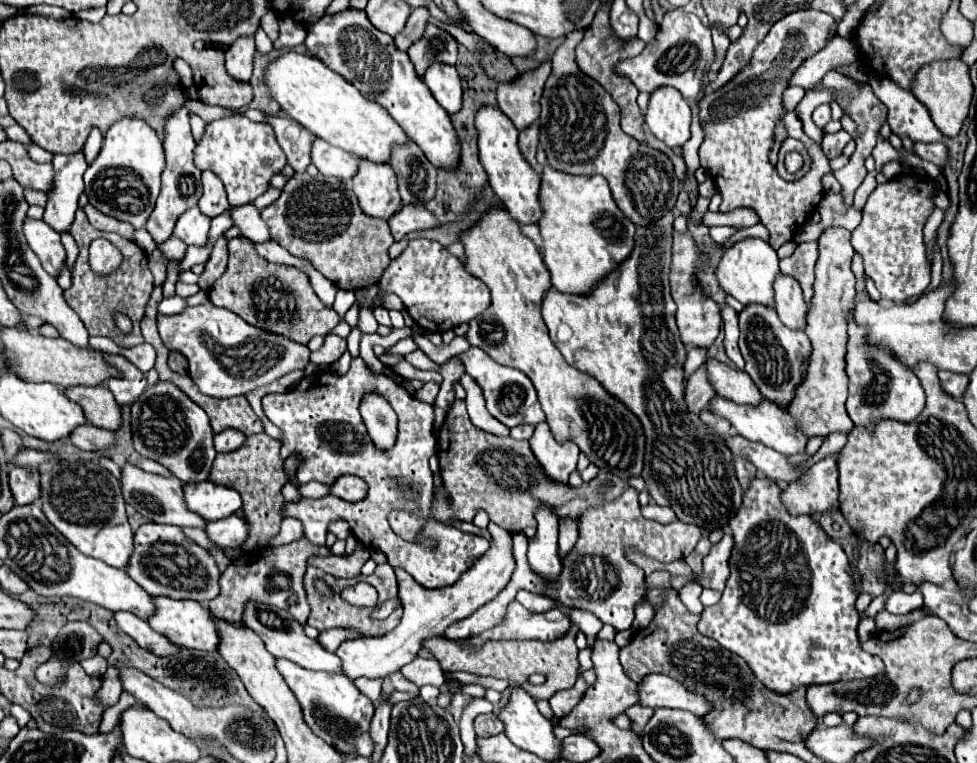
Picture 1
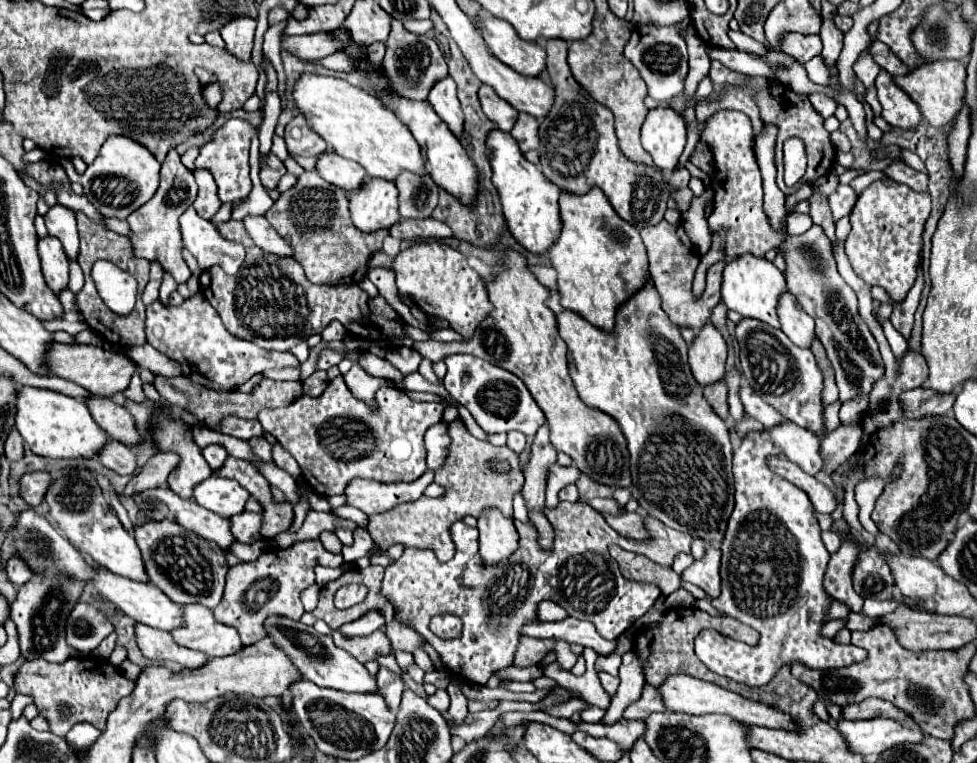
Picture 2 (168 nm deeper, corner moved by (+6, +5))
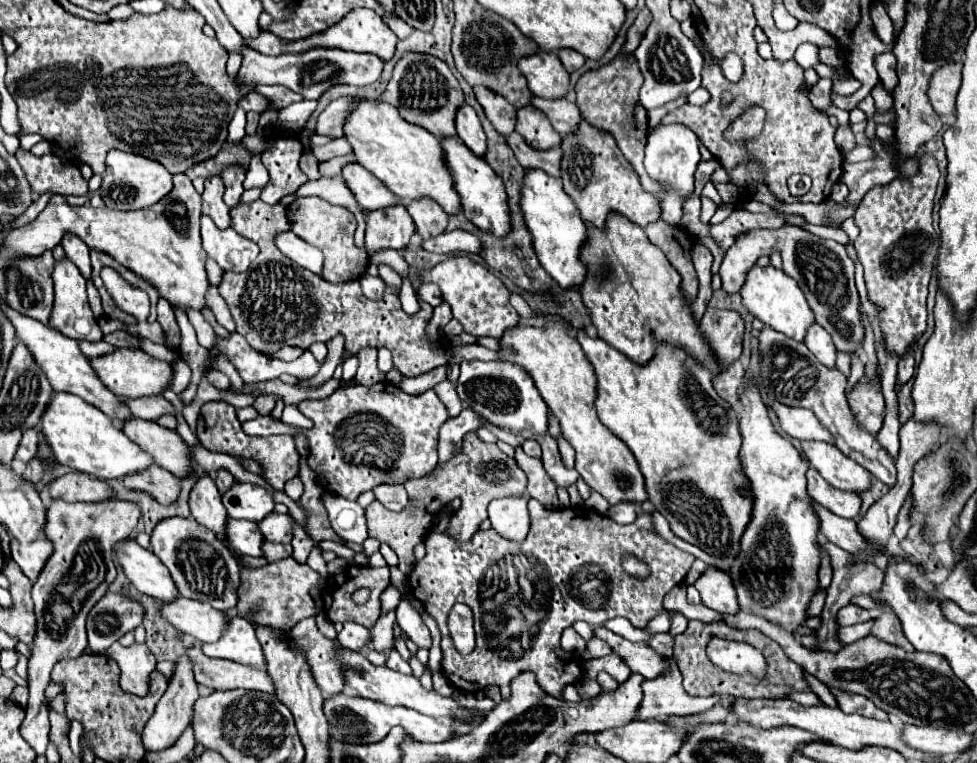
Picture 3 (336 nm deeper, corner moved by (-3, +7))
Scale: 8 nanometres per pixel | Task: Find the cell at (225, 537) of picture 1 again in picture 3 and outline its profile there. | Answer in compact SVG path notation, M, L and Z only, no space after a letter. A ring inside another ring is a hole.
M271 513L263 523L259 523L259 529L263 531L267 541L273 543L291 543L293 539L293 519L289 515Z

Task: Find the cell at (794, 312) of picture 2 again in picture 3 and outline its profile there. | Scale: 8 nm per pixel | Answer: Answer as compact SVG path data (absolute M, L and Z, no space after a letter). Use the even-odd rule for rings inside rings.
M815 323L815 327L811 327L811 331L807 331L805 345L807 345L809 351L817 357L819 363L823 363L827 369L835 369L837 349L835 349L831 337L827 335L827 331L825 331L823 327L819 327L819 325Z

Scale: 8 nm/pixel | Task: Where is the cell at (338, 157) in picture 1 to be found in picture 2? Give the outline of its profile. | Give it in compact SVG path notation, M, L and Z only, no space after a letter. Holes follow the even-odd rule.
M324 151L316 157L316 173L346 191L356 191L366 179L366 171L356 161L344 159L332 151Z

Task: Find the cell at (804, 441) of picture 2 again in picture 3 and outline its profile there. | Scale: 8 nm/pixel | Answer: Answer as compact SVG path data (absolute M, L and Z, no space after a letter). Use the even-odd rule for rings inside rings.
M803 443L803 451L811 463L819 471L819 475L841 491L863 493L871 489L869 471L859 467L853 459L847 459L835 445L827 443Z

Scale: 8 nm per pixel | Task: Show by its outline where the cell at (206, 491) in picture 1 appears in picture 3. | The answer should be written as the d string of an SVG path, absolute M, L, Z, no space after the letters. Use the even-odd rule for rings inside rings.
M235 483L227 495L223 495L223 505L231 519L263 521L275 507L273 493L255 483Z

